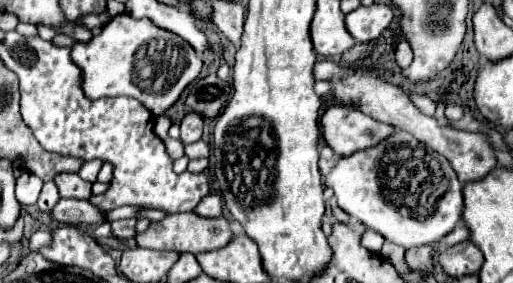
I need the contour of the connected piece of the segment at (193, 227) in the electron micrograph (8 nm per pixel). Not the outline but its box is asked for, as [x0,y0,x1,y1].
[136,212,234,252]

